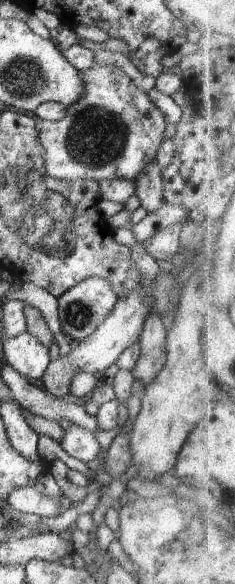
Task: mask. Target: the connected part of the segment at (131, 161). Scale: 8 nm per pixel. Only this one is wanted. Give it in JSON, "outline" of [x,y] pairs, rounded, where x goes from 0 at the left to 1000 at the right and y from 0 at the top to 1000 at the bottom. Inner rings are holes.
{"outline":[[[421,96],[396,115],[336,123],[357,158],[298,180],[277,200],[251,207],[149,205],[166,245],[187,255],[191,293],[213,305],[323,312],[328,308],[540,308],[579,312],[609,291],[668,272],[698,243],[698,226],[719,207],[643,168],[596,156],[523,120],[460,98]]]}

